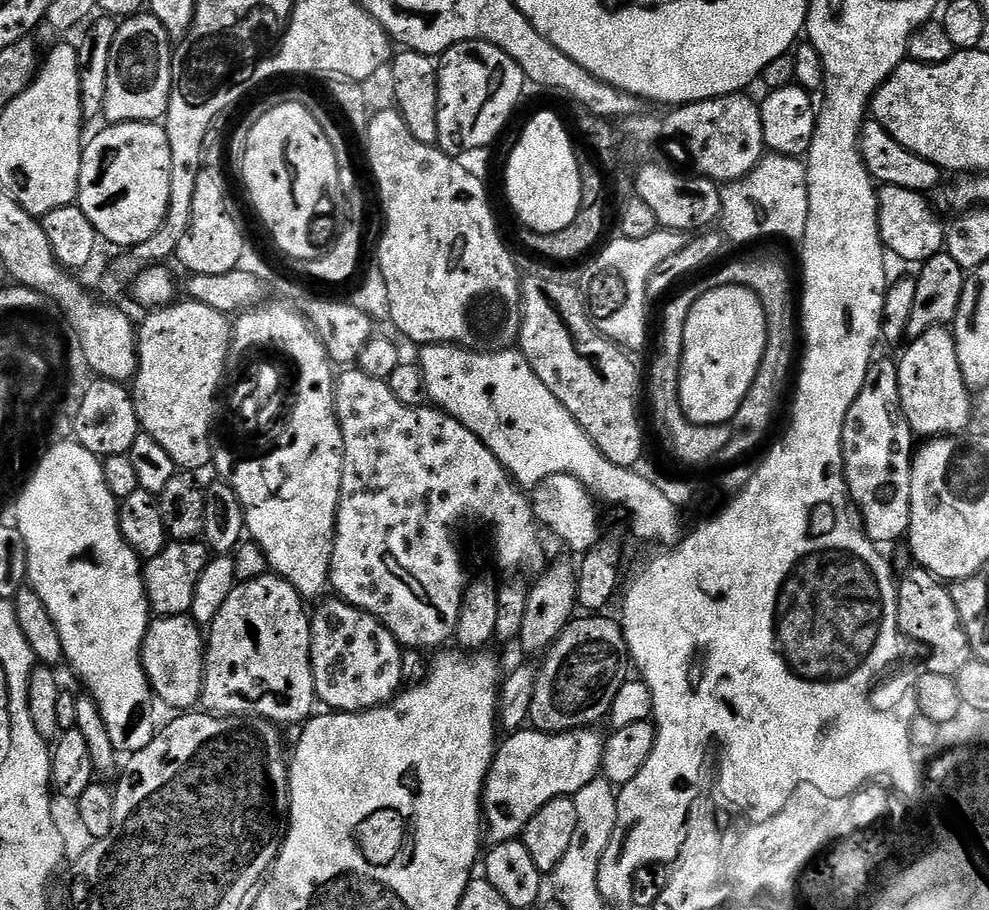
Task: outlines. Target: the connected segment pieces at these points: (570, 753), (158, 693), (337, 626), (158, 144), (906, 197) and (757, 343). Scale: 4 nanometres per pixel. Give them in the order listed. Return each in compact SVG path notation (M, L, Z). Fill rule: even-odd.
M595 727L576 728L572 732L521 730L511 733L508 741L497 747L482 801L482 820L492 844L517 839L546 802L559 796L575 797L582 786L601 775L605 737L596 731Z
M161 616L148 625L148 633L140 651L140 661L148 675L155 699L176 710L192 710L200 704L204 692L204 653L206 636L201 625L186 616Z
M339 598L328 599L321 599L310 616L310 658L317 701L333 713L365 712L389 704L405 683L402 645L369 612Z
M120 123L107 125L84 144L82 169L79 171L77 204L94 226L97 235L121 248L146 242L165 222L170 200L171 151L169 135L161 123Z
M883 185L878 192L878 226L880 241L885 249L908 264L923 266L946 248L946 224L940 221L932 209L927 195L914 190L902 190L902 186Z
M722 286L700 292L698 302L684 320L684 353L680 367L678 403L684 415L693 424L701 426L724 426L742 406L752 383L756 381L758 366L768 345L768 323L762 302L752 291L742 286Z

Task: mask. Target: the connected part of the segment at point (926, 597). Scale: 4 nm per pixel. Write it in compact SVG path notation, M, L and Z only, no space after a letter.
M912 566L912 569L898 580L896 590L898 622L901 633L912 640L928 647L927 671L943 676L955 677L966 662L973 660L971 644L963 622L959 618L958 606L955 605L949 585L938 579L933 572L925 568Z

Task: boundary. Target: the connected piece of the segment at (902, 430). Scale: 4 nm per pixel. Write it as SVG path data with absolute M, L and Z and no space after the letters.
M892 359L873 361L863 382L863 388L858 398L847 411L846 422L843 426L844 445L851 452L845 457L845 476L848 480L849 492L861 516L867 522L877 520L881 527L890 523L898 526L900 531L908 527L912 516L910 486L913 485L912 458L914 455L914 433L909 422L903 419L901 410L901 392L898 388L897 363Z

